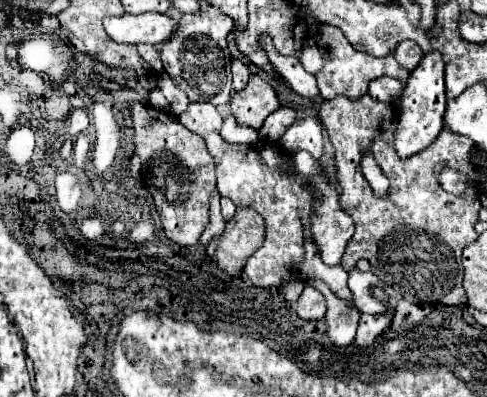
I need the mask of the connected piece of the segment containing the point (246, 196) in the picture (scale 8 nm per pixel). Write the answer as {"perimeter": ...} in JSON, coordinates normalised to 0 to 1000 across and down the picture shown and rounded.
{"perimeter":[[[390,257],[386,277],[378,287],[370,287],[366,302],[390,332],[398,332],[423,353],[427,383],[435,388],[435,398],[444,408],[448,484],[456,494],[472,499],[493,524],[522,524],[546,554],[546,605],[542,605],[538,625],[509,650],[505,675],[501,675],[501,685],[509,690],[517,715],[534,720],[534,725],[554,725],[554,720],[587,720],[600,705],[628,710],[632,700],[653,700],[653,705],[665,705],[694,751],[723,761],[723,741],[710,715],[715,685],[698,665],[669,670],[637,594],[637,529],[641,529],[641,509],[649,499],[641,494],[645,479],[632,474],[628,453],[637,443],[661,438],[661,423],[653,418],[653,408],[632,383],[608,383],[608,388],[579,383],[583,408],[600,403],[600,413],[608,418],[612,448],[600,448],[595,438],[546,423],[546,413],[538,408],[526,373],[501,368],[501,363],[468,363],[460,348],[452,348],[448,327],[456,317],[458,300],[444,270],[427,257],[419,257],[419,262]]]}

